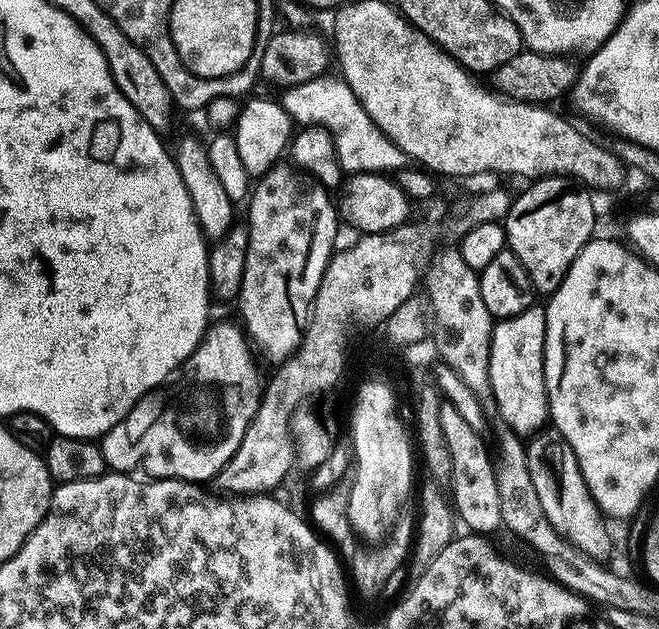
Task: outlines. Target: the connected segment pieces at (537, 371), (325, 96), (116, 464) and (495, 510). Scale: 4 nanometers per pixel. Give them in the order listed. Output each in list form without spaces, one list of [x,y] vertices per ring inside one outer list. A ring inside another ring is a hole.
[[[533,306],[505,320],[496,320],[490,338],[490,390],[491,403],[501,416],[503,427],[521,438],[531,438],[549,423],[548,395],[544,381],[544,351],[546,350],[546,314],[544,308]]]
[[[325,74],[311,79],[310,82],[299,83],[298,86],[285,89],[280,101],[297,125],[314,124],[327,129],[334,138],[335,152],[345,173],[388,174],[409,167],[408,156],[400,147],[395,146],[389,136],[366,114],[365,108],[358,102],[357,95],[343,77]]]
[[[213,323],[200,345],[190,354],[190,358],[178,372],[180,385],[172,400],[164,400],[163,391],[149,392],[126,414],[118,426],[114,426],[98,443],[102,450],[105,465],[113,472],[143,474],[153,480],[191,480],[193,482],[211,481],[231,460],[246,434],[255,412],[259,408],[262,391],[261,381],[256,381],[256,368],[248,357],[250,344],[239,323]]]
[[[449,402],[441,403],[442,434],[446,434],[446,446],[450,450],[452,459],[452,500],[455,515],[459,523],[464,524],[469,533],[492,534],[492,531],[503,525],[502,502],[498,499],[498,484],[496,469],[490,448],[484,445],[485,437],[476,433],[466,424],[462,415],[458,414]],[[456,503],[456,504],[455,504]],[[464,523],[464,524],[463,524]]]

